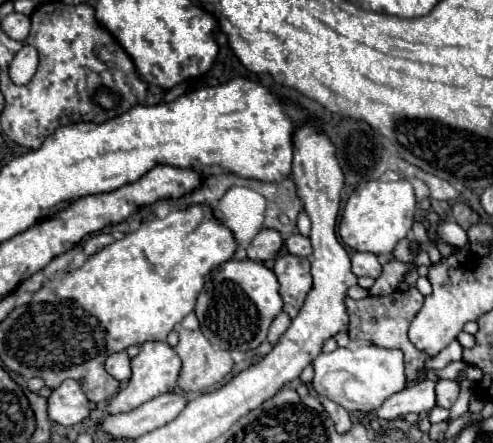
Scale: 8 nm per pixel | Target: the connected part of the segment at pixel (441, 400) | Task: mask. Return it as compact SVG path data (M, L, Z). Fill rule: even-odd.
M452 378L452 380L440 380L436 384L436 404L442 408L450 408L454 404L454 400L460 394L460 380Z

